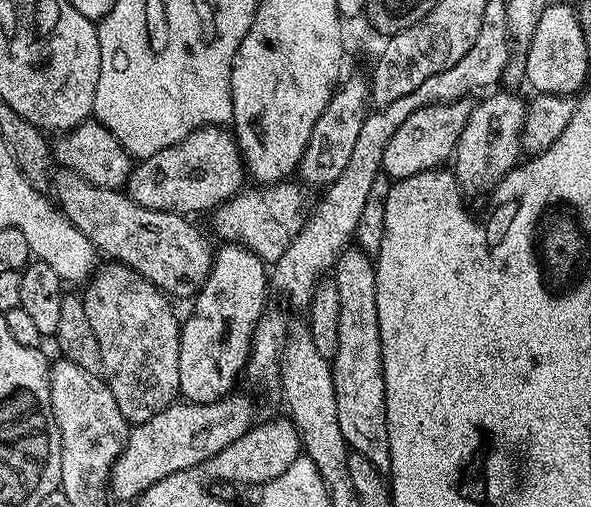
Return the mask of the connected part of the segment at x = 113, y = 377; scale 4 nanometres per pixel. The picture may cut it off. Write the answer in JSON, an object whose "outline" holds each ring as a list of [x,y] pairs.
{"outline":[[[106,263],[91,276],[85,286],[84,300],[88,311],[88,323],[100,339],[100,359],[106,385],[120,407],[120,415],[131,426],[160,415],[170,405],[179,400],[180,394],[180,317],[174,314],[171,298],[157,289],[148,279],[144,279],[134,269],[121,263]]]}

